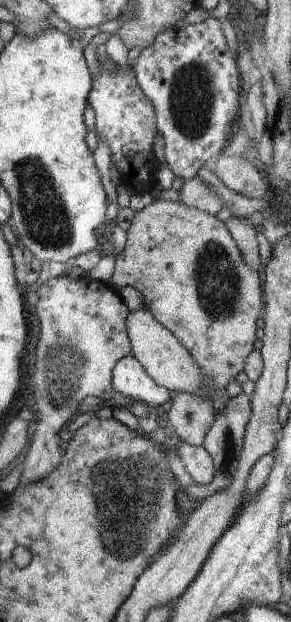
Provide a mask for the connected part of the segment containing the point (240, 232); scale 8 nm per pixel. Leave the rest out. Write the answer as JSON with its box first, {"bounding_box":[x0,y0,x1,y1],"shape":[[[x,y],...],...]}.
{"bounding_box":[224,214,263,274],"shape":[[[234,214],[224,224],[229,230],[230,236],[235,240],[236,246],[240,249],[244,262],[253,271],[261,274],[263,267],[258,254],[258,242],[256,241],[259,229],[248,224],[246,219],[237,217]]]}

